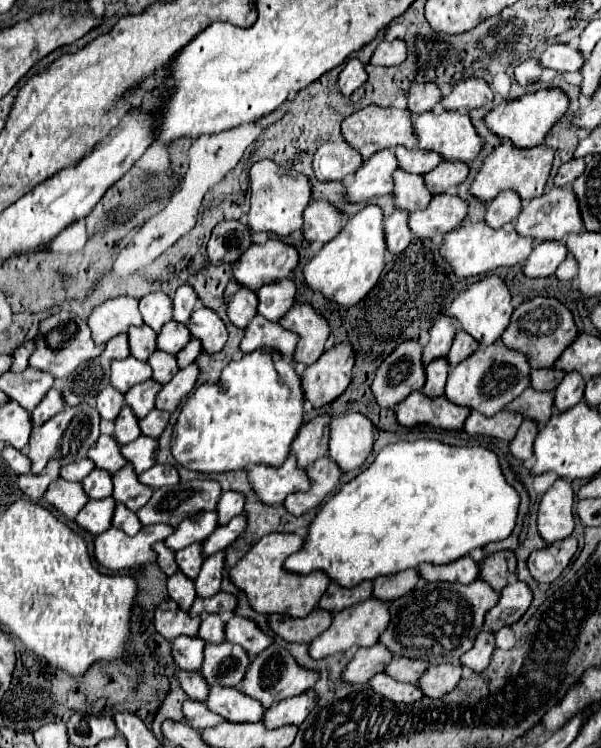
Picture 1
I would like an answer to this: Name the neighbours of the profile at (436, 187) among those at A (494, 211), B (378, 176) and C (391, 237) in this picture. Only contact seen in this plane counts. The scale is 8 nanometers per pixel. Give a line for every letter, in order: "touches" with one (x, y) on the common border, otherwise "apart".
A: apart
B: apart
C: apart

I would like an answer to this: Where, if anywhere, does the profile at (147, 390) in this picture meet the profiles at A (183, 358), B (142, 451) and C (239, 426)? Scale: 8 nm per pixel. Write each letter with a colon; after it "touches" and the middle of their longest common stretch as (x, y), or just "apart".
A: apart
B: apart
C: apart

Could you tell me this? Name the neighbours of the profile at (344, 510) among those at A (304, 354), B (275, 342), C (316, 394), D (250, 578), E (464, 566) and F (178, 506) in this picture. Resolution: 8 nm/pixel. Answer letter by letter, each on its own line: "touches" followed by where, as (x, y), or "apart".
A: apart
B: apart
C: apart
D: touches (302, 574)
E: touches (441, 564)
F: apart

